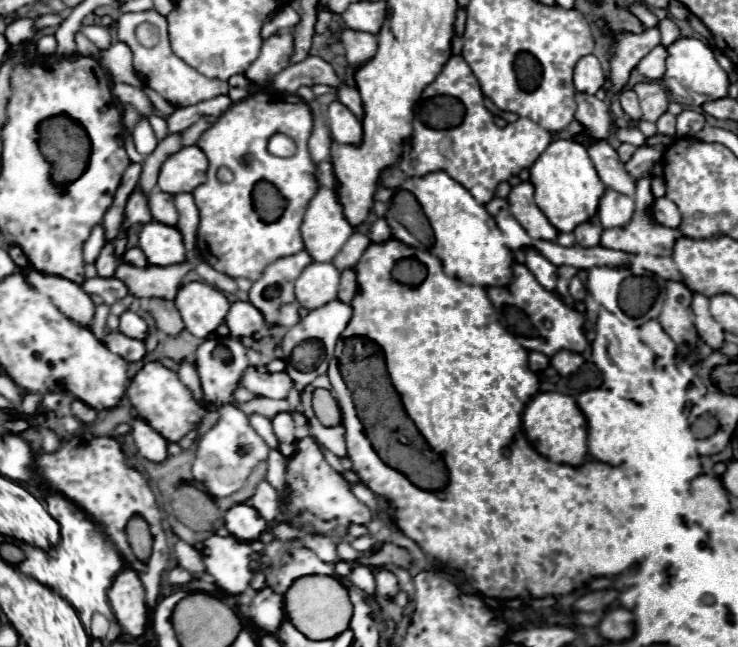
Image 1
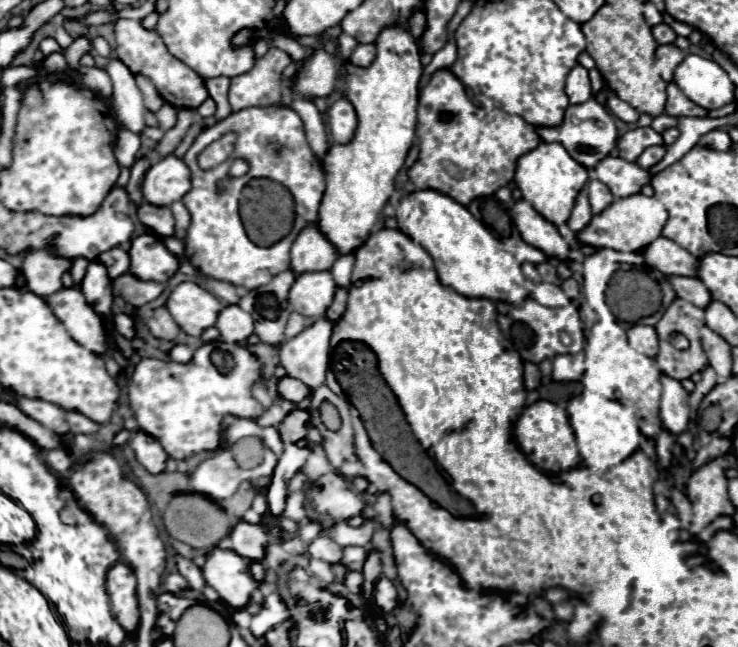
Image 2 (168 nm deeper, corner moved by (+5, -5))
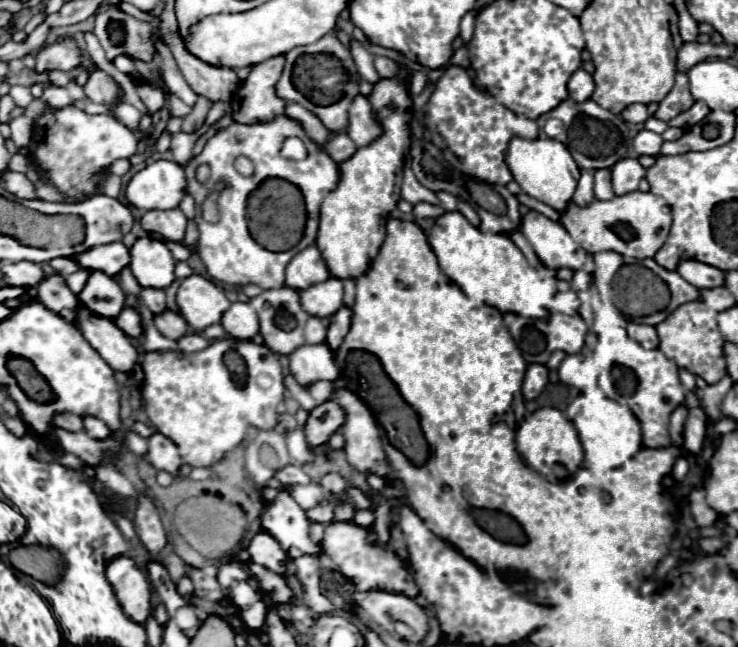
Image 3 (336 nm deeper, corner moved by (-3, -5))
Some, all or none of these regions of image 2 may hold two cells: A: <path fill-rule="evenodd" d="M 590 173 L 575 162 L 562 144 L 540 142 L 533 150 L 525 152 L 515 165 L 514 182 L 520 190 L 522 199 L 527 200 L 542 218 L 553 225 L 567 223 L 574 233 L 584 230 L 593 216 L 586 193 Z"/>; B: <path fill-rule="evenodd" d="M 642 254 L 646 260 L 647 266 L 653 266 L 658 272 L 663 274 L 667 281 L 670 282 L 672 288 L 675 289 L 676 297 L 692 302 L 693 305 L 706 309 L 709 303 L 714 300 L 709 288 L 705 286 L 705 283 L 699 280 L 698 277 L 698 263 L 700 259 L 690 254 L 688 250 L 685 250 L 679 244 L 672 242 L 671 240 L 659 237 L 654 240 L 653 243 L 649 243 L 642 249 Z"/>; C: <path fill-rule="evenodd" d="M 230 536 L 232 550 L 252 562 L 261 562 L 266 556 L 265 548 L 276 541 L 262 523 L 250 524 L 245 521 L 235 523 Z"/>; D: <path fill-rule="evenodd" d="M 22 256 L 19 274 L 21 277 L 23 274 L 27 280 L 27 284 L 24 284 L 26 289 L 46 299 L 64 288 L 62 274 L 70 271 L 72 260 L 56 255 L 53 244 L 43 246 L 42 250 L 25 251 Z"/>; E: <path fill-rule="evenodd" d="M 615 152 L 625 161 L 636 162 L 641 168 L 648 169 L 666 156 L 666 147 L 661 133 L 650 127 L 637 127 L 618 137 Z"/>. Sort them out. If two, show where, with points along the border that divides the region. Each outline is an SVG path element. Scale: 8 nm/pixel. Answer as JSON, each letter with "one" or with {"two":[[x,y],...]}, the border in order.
{"A":{"two":[[584,188],[575,197],[567,222]]},"B":{"two":[[666,277],[671,275],[697,277]]},"C":"one","D":"one","E":{"two":[[663,145],[650,145],[636,161]]}}

